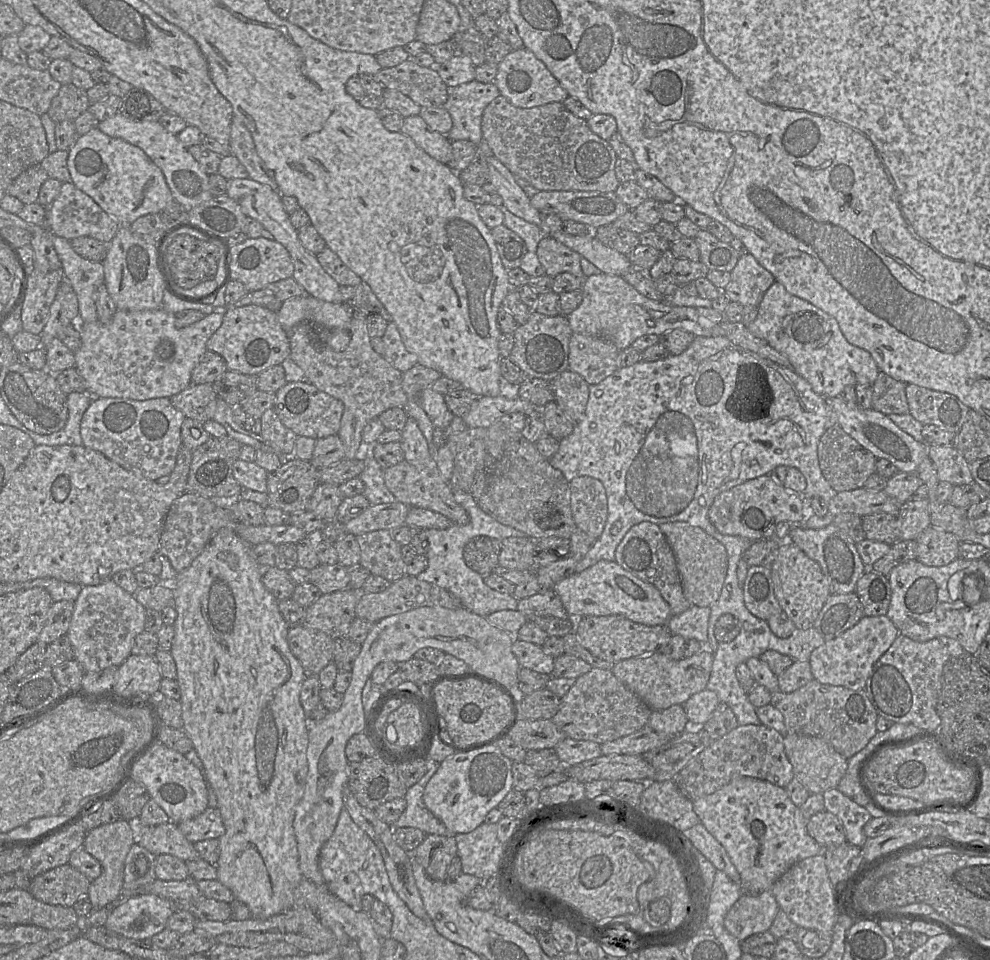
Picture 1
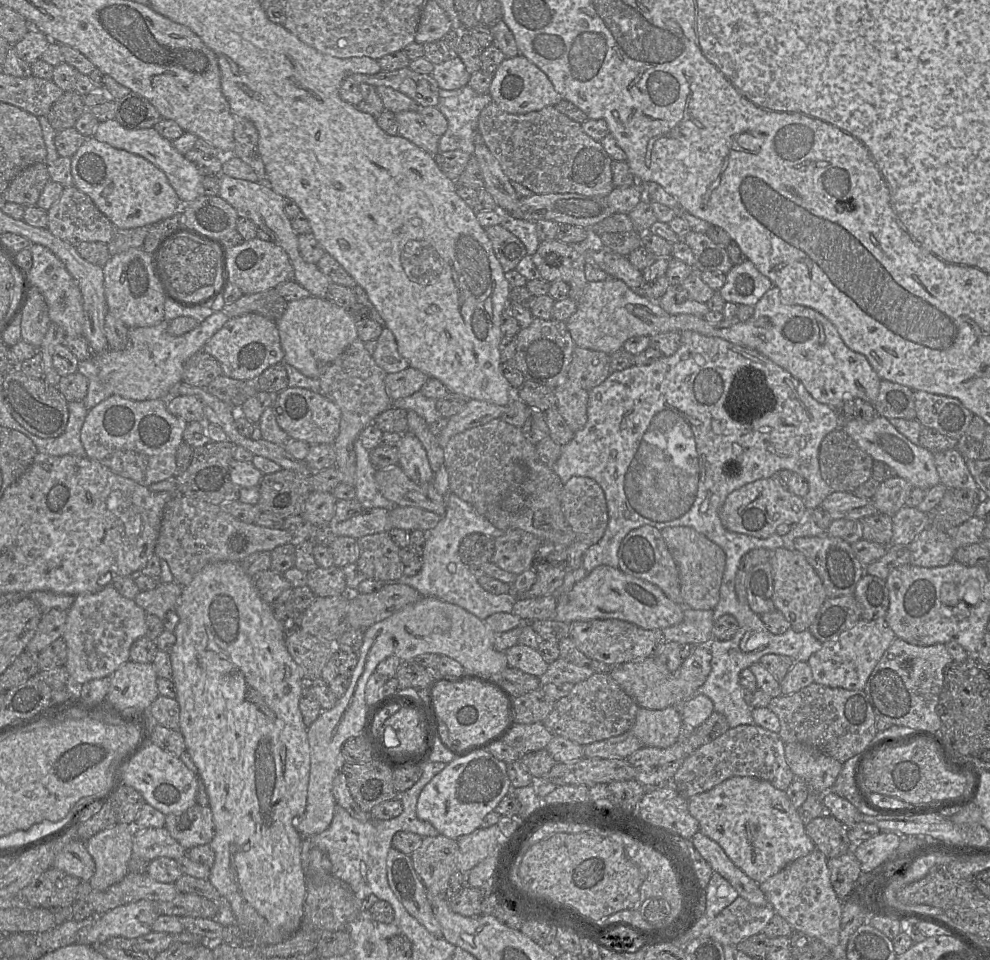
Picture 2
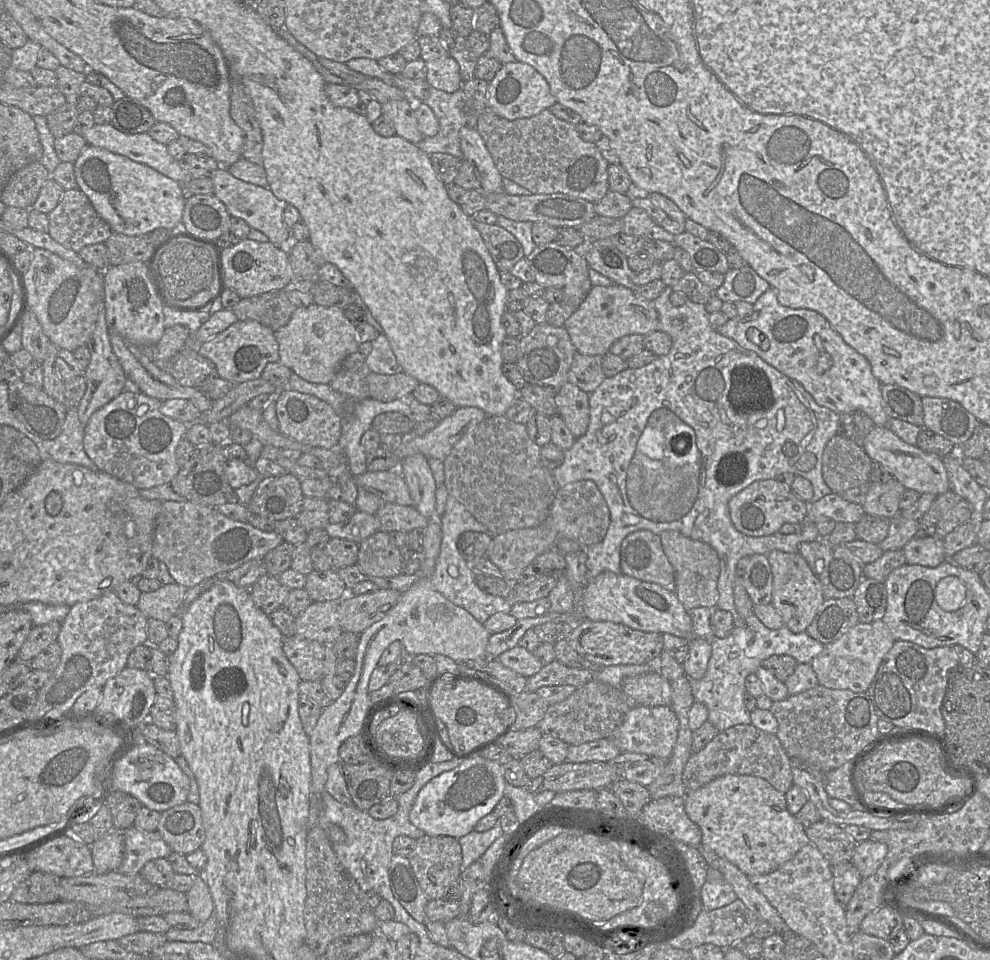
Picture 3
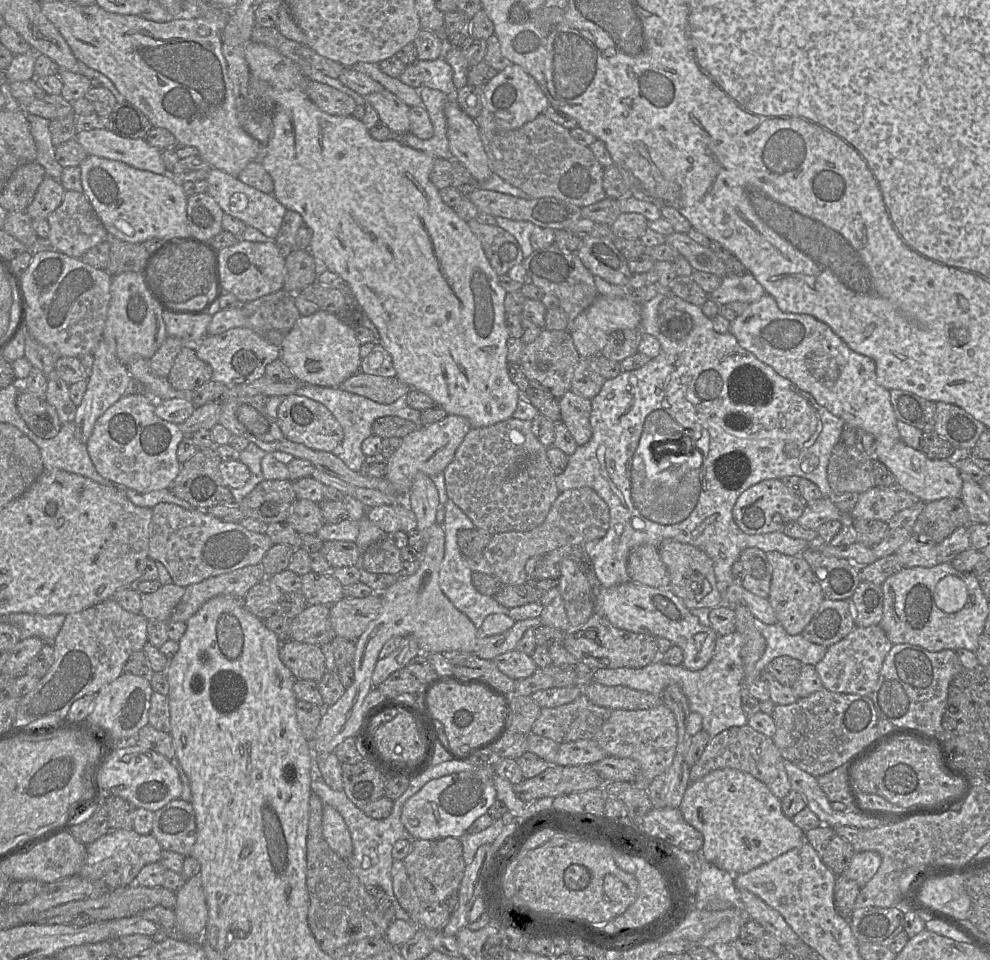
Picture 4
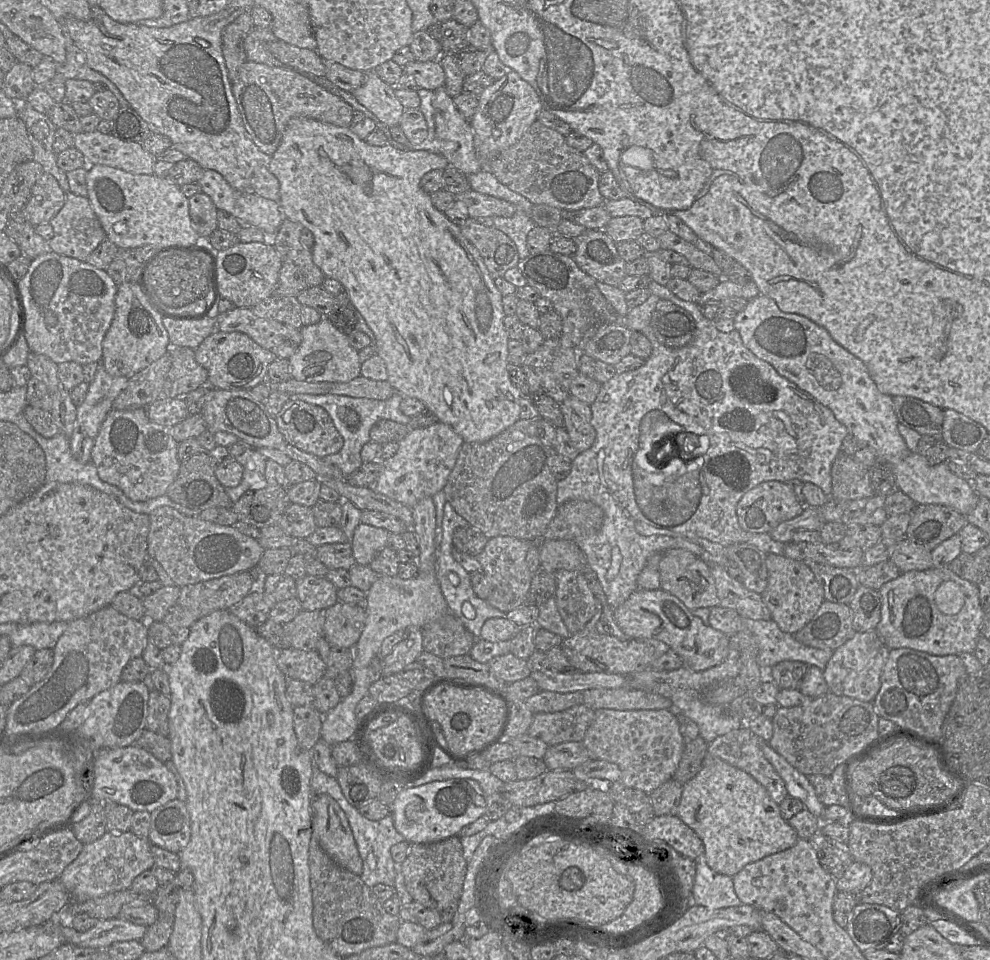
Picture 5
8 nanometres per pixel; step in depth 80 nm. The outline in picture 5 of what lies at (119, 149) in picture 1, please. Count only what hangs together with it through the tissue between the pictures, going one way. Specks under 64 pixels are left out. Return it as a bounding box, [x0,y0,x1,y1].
[86,165,207,249]

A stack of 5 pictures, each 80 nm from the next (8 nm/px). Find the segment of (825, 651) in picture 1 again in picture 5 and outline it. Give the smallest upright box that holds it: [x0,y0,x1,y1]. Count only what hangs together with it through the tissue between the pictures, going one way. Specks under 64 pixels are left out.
[823,629,890,702]

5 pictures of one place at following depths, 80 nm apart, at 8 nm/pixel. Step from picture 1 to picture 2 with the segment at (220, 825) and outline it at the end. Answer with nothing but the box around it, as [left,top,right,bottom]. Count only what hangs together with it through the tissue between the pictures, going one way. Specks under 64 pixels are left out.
[164,803,215,850]

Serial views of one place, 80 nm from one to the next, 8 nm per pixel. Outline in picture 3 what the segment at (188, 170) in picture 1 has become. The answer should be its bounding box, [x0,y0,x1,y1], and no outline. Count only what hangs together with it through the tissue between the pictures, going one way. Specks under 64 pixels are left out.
[83,124,193,185]

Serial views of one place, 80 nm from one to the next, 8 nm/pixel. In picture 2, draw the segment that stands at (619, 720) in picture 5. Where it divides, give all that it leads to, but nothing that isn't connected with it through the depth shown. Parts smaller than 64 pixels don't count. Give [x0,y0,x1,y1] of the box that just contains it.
[629,707,684,748]

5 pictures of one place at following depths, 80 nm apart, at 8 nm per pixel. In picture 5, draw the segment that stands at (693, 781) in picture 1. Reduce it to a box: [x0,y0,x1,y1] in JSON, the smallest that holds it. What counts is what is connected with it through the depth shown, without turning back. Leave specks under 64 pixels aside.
[707,726,788,805]

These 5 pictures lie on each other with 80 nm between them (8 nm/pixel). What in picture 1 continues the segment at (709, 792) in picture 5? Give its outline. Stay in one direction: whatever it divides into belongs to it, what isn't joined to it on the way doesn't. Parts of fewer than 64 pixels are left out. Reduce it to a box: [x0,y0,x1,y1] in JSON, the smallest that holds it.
[693,777,823,894]

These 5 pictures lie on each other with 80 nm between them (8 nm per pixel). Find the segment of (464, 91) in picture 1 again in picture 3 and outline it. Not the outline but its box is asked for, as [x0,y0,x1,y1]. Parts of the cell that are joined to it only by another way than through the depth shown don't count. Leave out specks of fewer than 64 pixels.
[417,86,466,159]

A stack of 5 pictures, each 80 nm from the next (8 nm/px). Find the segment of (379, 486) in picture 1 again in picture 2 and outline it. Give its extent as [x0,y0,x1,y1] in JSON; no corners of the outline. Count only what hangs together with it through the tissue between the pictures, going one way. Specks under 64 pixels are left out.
[354,438,395,510]

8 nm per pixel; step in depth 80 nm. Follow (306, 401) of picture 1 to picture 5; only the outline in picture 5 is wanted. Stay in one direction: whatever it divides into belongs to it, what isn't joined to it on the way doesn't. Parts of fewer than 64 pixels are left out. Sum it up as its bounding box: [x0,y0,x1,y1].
[276,398,344,458]

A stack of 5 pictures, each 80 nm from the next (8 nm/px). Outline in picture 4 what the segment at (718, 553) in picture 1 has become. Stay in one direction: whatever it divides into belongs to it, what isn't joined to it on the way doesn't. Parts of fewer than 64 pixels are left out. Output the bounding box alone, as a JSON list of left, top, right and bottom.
[658,540,723,610]

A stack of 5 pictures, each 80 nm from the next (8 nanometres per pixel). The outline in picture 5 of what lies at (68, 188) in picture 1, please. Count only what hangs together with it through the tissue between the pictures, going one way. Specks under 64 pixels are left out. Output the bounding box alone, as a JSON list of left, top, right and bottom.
[48,192,107,262]

